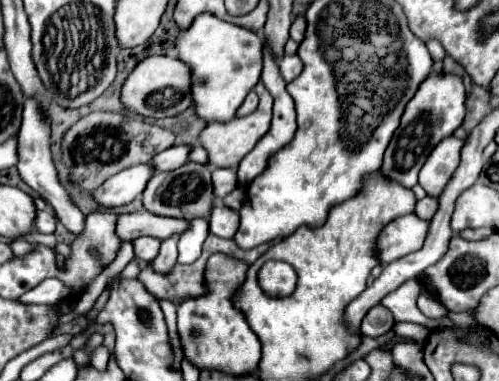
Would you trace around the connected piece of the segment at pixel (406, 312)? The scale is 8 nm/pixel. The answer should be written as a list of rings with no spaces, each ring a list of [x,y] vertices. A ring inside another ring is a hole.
[[[407,281],[403,283],[397,291],[387,293],[381,299],[381,305],[385,305],[397,321],[411,321],[425,325],[427,329],[445,329],[445,327],[457,327],[451,319],[427,319],[419,309],[417,309],[417,297],[421,295],[421,283],[419,281]]]

